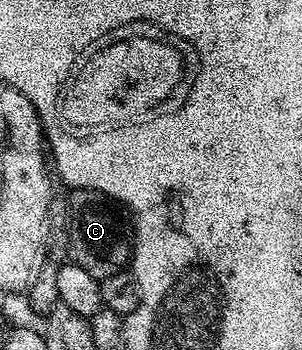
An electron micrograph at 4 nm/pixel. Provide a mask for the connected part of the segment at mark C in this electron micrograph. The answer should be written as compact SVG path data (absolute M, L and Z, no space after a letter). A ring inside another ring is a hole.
M76 189L70 191L66 206L69 261L100 280L128 269L133 253L133 223L127 207L96 190Z

